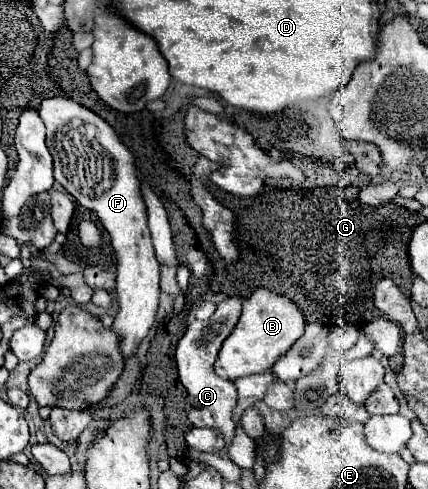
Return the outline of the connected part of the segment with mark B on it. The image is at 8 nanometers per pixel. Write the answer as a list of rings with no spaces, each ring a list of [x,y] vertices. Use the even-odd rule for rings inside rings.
[[[255,289],[251,297],[243,299],[243,313],[233,327],[231,335],[223,341],[223,347],[215,361],[215,371],[219,377],[235,381],[245,375],[265,373],[273,367],[277,357],[285,355],[291,345],[303,335],[305,321],[301,311],[283,295],[269,289]]]

